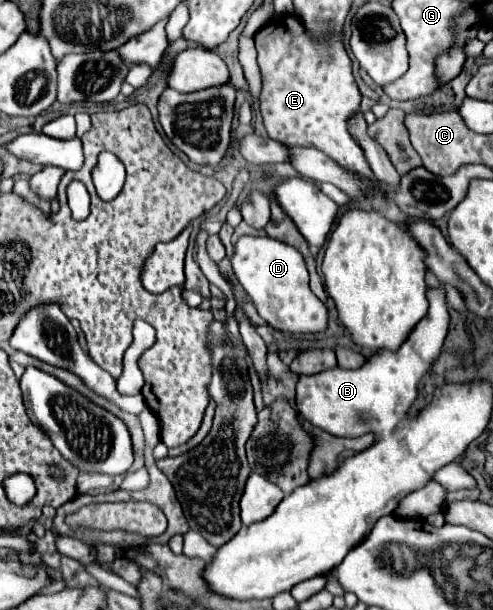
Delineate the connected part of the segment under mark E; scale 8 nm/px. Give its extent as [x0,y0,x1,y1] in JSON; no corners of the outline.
[255,16,373,176]

